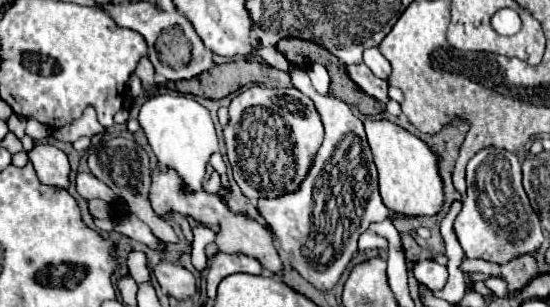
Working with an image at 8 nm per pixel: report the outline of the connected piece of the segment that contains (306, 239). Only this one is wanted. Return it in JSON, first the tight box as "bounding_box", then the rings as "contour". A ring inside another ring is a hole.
{"bounding_box":[258,77,390,289],"contour":[[[300,77],[300,87],[316,105],[324,125],[324,141],[316,151],[308,177],[296,193],[284,193],[276,199],[258,199],[258,211],[270,225],[288,263],[316,289],[332,289],[350,259],[356,255],[360,233],[372,221],[388,219],[390,211],[380,199],[376,167],[366,143],[362,121],[352,109],[334,95],[320,95]]]}

